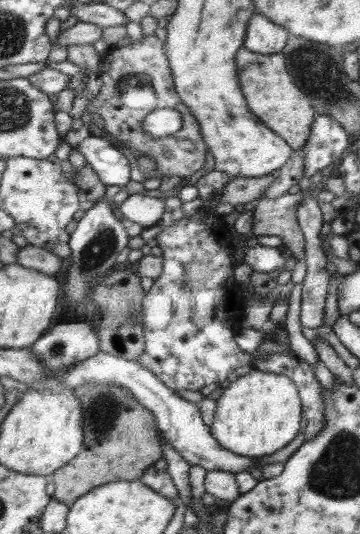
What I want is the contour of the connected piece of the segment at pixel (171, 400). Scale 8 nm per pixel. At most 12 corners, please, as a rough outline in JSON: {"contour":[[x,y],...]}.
{"contour":[[102,350],[59,373],[74,389],[127,387],[162,436],[207,471],[259,468],[222,447],[199,404],[136,360]]}

